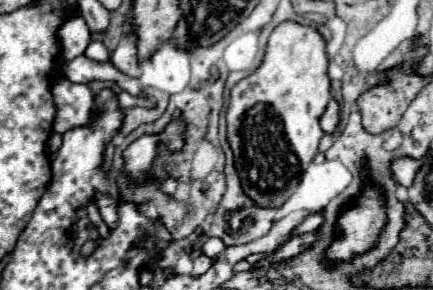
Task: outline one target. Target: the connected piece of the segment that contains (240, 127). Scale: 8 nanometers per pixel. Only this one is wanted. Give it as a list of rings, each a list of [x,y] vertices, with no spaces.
[[[297,21],[281,23],[267,43],[267,53],[261,67],[249,77],[241,79],[231,89],[231,99],[227,107],[227,137],[235,153],[235,165],[243,181],[243,191],[259,207],[279,207],[297,189],[303,171],[317,155],[323,131],[319,127],[319,117],[323,115],[327,103],[331,101],[331,85],[327,79],[327,49],[321,33],[311,25],[301,25]]]

